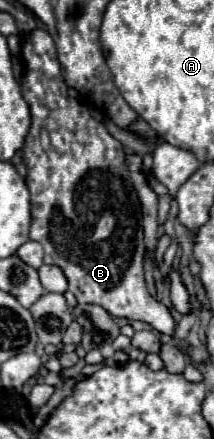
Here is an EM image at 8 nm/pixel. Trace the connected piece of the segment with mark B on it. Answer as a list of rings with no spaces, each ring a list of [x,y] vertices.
[[[33,30],[23,46],[25,78],[21,92],[31,108],[31,128],[23,146],[23,164],[27,166],[25,184],[31,192],[31,240],[37,240],[45,248],[45,262],[59,266],[67,280],[69,290],[79,304],[99,304],[111,316],[143,320],[155,330],[175,338],[175,320],[171,312],[157,302],[145,288],[143,276],[143,220],[137,192],[131,184],[127,166],[123,164],[123,146],[115,140],[107,128],[97,122],[85,106],[69,98],[67,84],[61,78],[61,66],[57,60],[57,48],[47,30]]]

